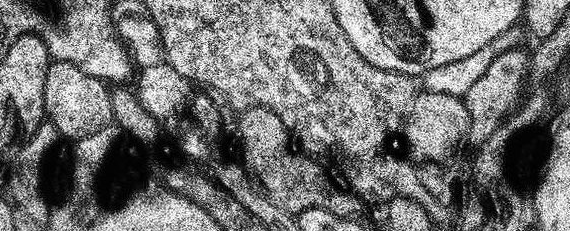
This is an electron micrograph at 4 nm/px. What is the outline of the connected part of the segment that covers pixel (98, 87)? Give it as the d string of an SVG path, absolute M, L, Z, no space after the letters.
M51 60L44 75L44 107L46 117L63 138L77 139L102 132L103 127L114 121L111 90L107 82L82 71L80 66L66 61Z

